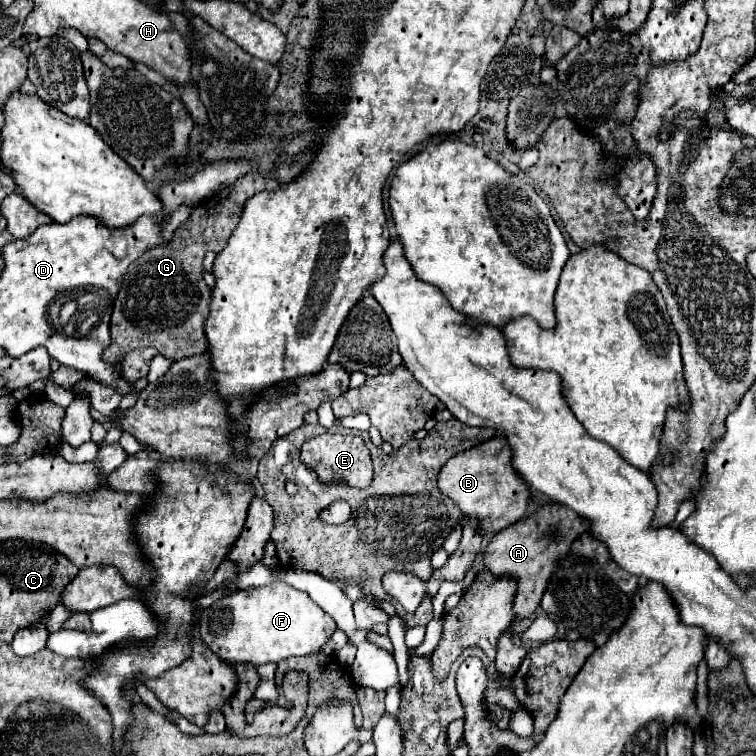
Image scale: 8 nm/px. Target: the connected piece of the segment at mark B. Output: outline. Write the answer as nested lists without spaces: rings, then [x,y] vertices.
[[[495,436],[495,438],[483,442],[483,444],[475,446],[475,448],[469,448],[469,450],[465,450],[465,452],[461,452],[461,454],[455,454],[455,456],[443,466],[443,470],[441,470],[441,474],[439,474],[439,490],[441,490],[443,494],[447,494],[447,496],[461,508],[461,512],[463,512],[465,516],[469,516],[469,518],[479,518],[481,530],[491,532],[491,534],[503,530],[505,526],[515,524],[517,520],[521,520],[521,518],[529,512],[527,500],[531,502],[531,498],[533,498],[533,494],[531,494],[529,486],[525,484],[525,480],[513,470],[513,466],[511,466],[511,456],[513,456],[513,452],[511,452],[511,446],[507,444],[507,438],[505,438],[505,436]]]

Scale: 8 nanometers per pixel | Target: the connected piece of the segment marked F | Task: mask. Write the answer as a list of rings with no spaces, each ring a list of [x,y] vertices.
[[[283,582],[233,592],[201,612],[201,640],[225,662],[279,662],[291,656],[319,652],[337,630],[335,620],[313,600]]]

